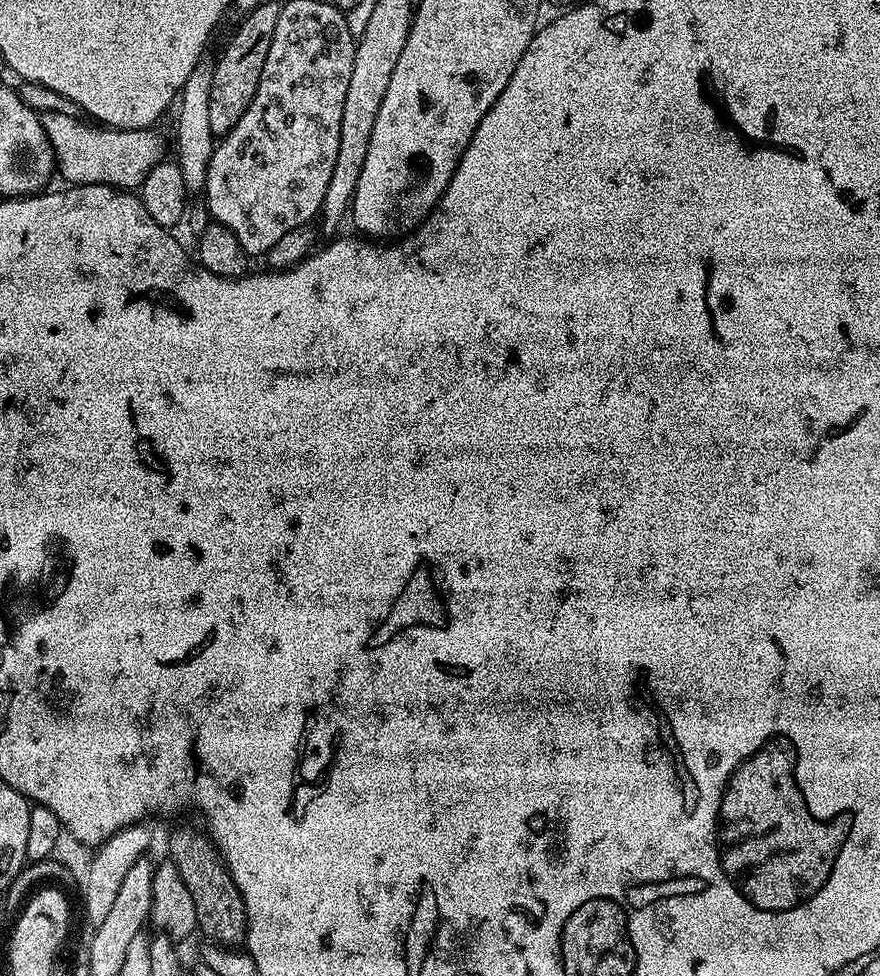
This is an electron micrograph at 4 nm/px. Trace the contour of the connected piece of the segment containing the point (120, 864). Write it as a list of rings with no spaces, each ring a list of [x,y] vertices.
[[[144,822],[128,825],[122,831],[112,835],[110,839],[97,845],[94,851],[89,845],[83,845],[80,840],[73,838],[66,830],[60,832],[52,856],[55,861],[57,859],[64,864],[65,868],[72,871],[73,876],[78,878],[78,892],[91,929],[95,930],[102,925],[115,901],[119,887],[122,886],[123,879],[126,878],[127,871],[134,866],[134,862],[147,853],[145,851],[152,840],[152,832],[146,825],[147,823]]]

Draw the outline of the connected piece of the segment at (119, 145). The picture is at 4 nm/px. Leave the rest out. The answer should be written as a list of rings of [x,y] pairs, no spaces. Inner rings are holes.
[[[63,109],[45,110],[40,115],[56,156],[57,171],[71,185],[110,185],[123,191],[136,190],[153,166],[163,161],[164,142],[155,129],[113,129],[84,123]]]

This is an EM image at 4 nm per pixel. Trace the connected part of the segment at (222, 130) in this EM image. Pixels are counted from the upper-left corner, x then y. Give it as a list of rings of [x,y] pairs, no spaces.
[[[236,27],[231,29],[228,45],[212,64],[210,82],[210,130],[213,137],[223,138],[238,126],[238,118],[246,114],[246,106],[254,102],[258,82],[262,78],[262,66],[266,66],[266,54],[270,54],[270,34],[240,34]]]

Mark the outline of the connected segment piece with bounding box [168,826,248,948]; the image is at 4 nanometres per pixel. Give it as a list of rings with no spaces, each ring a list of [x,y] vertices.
[[[182,826],[173,832],[168,848],[169,859],[179,868],[180,876],[192,897],[199,933],[203,933],[205,939],[225,947],[241,945],[247,935],[245,903],[211,837],[201,829],[198,831],[190,826]]]

